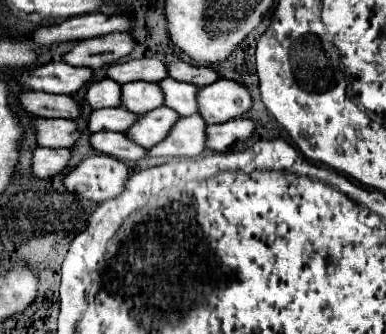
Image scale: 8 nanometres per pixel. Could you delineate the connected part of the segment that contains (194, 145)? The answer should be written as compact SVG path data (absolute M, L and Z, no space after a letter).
M197 114L181 116L167 138L147 150L147 156L185 156L193 158L205 150L205 122Z

